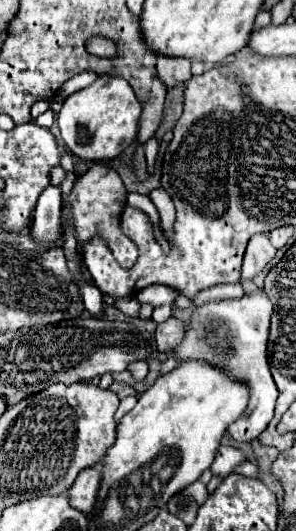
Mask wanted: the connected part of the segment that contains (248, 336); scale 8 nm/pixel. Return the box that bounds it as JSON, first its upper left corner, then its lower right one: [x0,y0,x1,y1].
[173,291,277,443]

